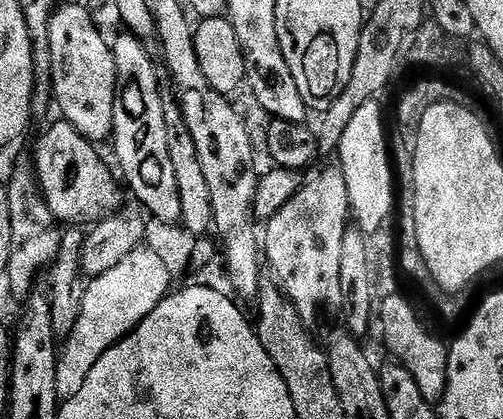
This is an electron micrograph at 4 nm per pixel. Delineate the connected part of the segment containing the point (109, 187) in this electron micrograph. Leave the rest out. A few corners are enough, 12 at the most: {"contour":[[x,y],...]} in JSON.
{"contour":[[57,120],[34,173],[57,223],[92,224],[123,207],[97,147]]}

